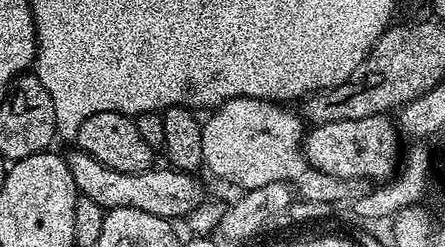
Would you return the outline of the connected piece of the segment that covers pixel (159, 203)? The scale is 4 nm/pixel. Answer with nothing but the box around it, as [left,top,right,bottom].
[66,147,206,219]

